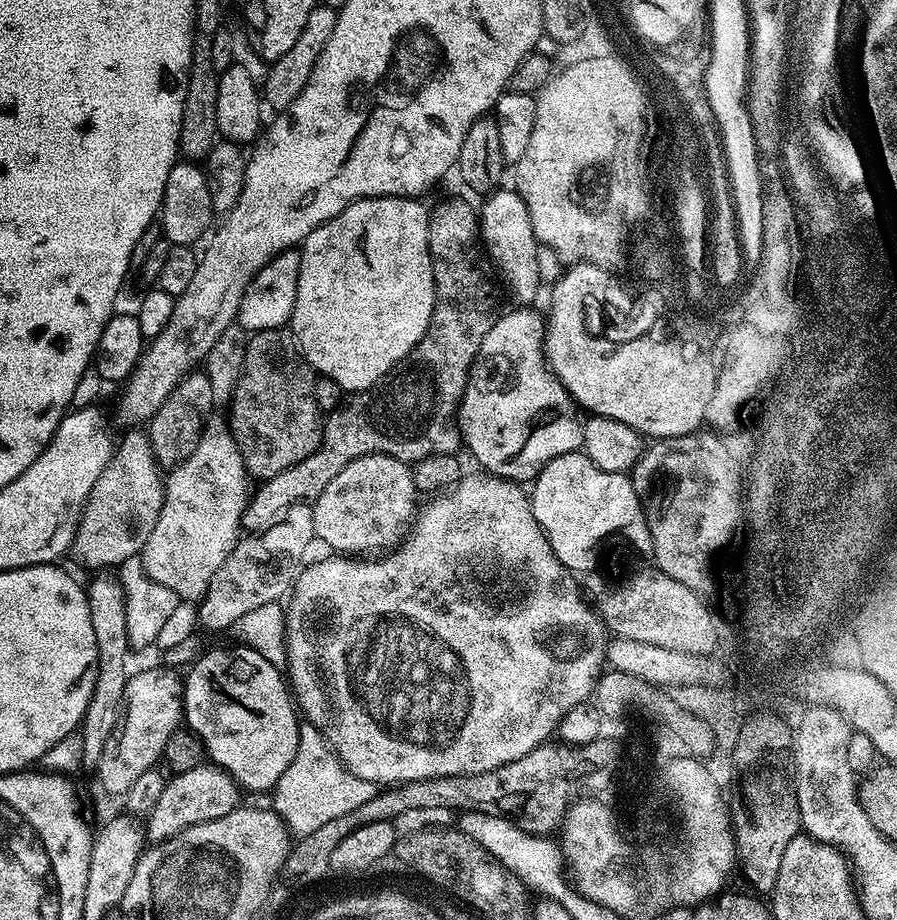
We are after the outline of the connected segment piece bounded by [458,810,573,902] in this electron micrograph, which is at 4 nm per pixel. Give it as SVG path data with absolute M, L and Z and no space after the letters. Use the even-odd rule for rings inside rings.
M465 811L464 816L458 823L459 831L465 832L482 850L486 850L495 860L500 862L506 870L510 870L514 875L526 885L533 893L541 892L539 895L546 900L560 901L573 888L565 869L559 859L551 860L544 856L548 852L548 836L527 832L517 826L513 820L506 816L498 816L490 812ZM540 856L544 856L540 860Z

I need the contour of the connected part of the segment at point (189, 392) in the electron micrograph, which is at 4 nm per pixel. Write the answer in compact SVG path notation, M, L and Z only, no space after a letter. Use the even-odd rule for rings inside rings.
M203 370L189 372L182 382L178 382L178 386L174 386L170 398L162 402L162 406L146 425L152 454L161 469L171 470L186 458L190 458L190 454L194 454L205 428L210 423L212 407L216 403L214 390L210 390L208 374Z

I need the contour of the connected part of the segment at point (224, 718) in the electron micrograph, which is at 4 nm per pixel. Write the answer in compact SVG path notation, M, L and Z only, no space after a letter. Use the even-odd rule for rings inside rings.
M245 646L232 647L236 648L205 651L203 656L187 669L188 677L185 675L182 680L184 720L187 727L200 737L207 759L211 763L231 773L243 789L267 793L275 789L286 766L294 762L294 754L300 741L301 721L296 720L296 708L292 705L293 693L281 669L272 666L253 649Z

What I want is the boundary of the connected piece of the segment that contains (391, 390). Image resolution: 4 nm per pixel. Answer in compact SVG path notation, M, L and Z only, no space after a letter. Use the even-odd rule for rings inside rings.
M444 200L436 209L431 209L428 218L428 245L432 255L436 305L426 334L412 347L410 354L403 356L399 364L395 364L391 372L387 372L377 384L345 399L339 409L331 413L329 420L332 421L329 424L327 421L322 428L320 447L314 454L310 454L310 458L274 474L274 478L263 481L259 485L260 489L251 493L242 521L249 533L262 532L291 504L315 501L322 490L330 486L330 478L335 478L338 470L342 470L348 461L356 460L359 456L382 452L396 460L415 462L434 454L450 456L461 451L462 437L458 423L460 400L464 396L468 376L472 372L472 364L476 361L482 342L502 315L501 285L480 239L480 217L477 209L472 209L466 201Z

